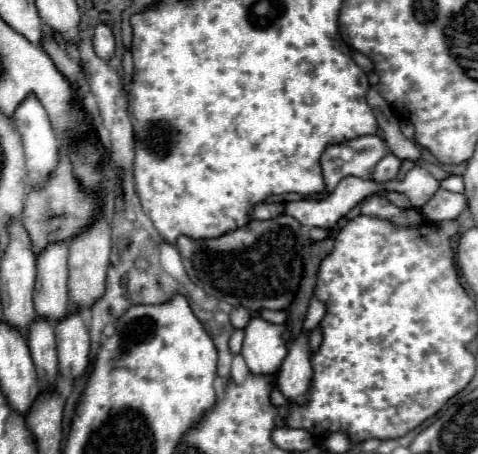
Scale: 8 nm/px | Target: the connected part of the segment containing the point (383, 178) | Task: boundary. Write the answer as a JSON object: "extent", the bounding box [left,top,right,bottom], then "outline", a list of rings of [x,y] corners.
{"extent":[373,153,401,183],"outline":[[[393,153],[385,155],[385,157],[375,165],[373,181],[375,181],[375,183],[387,183],[387,181],[395,179],[397,173],[399,173],[399,167],[401,167],[401,159],[397,159]]]}

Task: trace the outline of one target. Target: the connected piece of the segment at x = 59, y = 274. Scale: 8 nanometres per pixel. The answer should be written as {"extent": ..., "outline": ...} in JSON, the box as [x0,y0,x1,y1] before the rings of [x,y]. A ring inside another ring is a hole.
{"extent":[35,243,69,323],"outline":[[[53,243],[37,257],[37,285],[35,285],[35,311],[49,315],[53,323],[69,311],[67,299],[67,243]]]}

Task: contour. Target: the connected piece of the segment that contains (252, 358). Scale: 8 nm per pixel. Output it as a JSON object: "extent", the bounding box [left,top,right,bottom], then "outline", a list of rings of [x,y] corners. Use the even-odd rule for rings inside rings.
{"extent":[241,317,287,373],"outline":[[[253,317],[245,327],[241,355],[251,373],[277,373],[287,355],[287,345],[281,339],[281,327]]]}

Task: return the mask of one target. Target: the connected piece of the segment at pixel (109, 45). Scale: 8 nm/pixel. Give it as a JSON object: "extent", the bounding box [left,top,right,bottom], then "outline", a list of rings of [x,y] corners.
{"extent":[93,25,115,59],"outline":[[[97,25],[93,31],[93,47],[101,59],[111,59],[115,53],[115,39],[107,25]]]}

